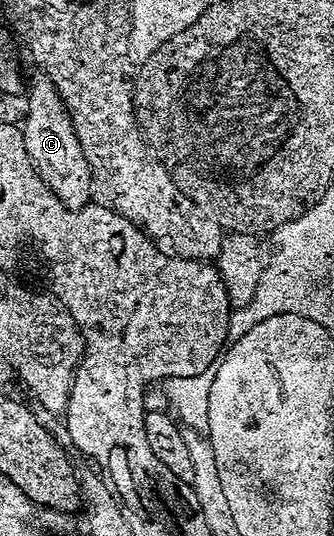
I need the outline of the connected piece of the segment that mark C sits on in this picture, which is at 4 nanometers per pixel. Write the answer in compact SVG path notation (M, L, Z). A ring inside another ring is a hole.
M38 75L34 82L29 82L28 93L30 98L26 101L26 113L24 109L24 121L26 125L21 126L24 147L28 151L28 159L32 167L44 179L44 183L51 189L69 209L83 209L92 201L92 182L90 179L90 168L88 159L84 159L84 151L80 151L80 139L76 139L74 124L70 118L70 112L66 110L66 104L60 99L60 95L55 91L54 85L45 77Z

